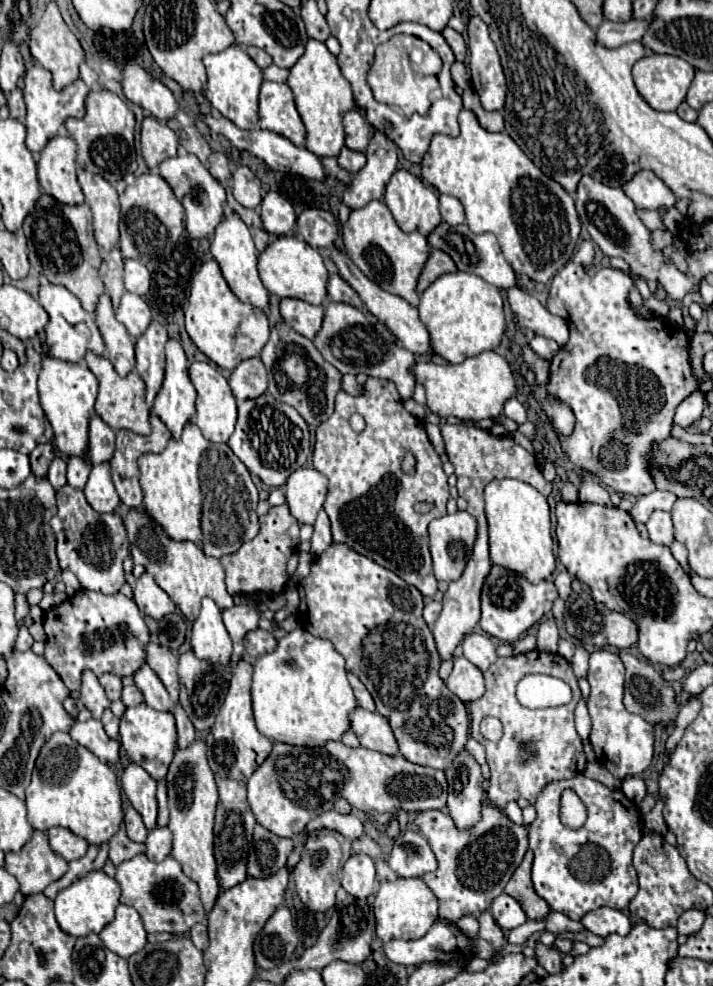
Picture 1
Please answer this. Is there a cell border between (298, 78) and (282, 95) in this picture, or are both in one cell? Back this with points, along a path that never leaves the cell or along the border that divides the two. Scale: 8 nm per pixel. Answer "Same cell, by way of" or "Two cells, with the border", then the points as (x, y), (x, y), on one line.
Two cells, with the border (285, 83), (290, 86), (294, 93), (296, 108), (302, 117), (302, 122), (306, 129), (305, 147)

